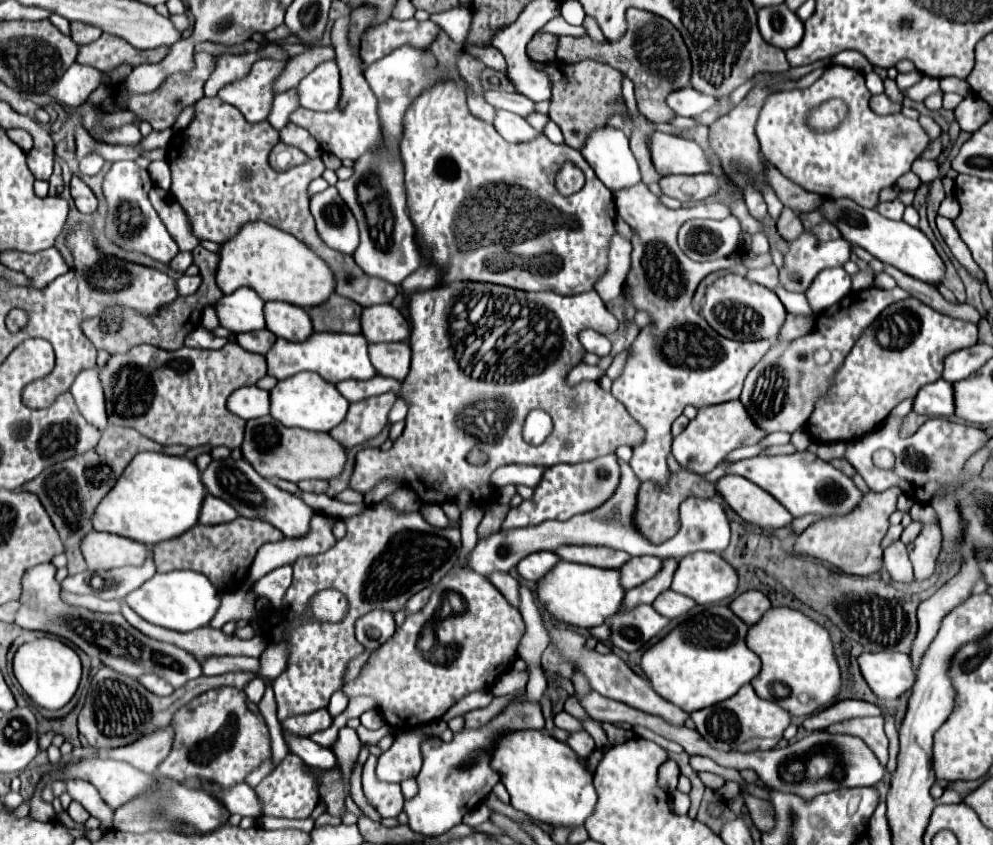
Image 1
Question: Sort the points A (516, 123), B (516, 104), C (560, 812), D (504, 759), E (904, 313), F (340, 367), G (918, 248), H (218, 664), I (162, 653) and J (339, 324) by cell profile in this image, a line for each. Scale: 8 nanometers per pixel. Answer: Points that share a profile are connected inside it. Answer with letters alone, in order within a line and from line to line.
A
B
C D
E
F
G
H
I
J

